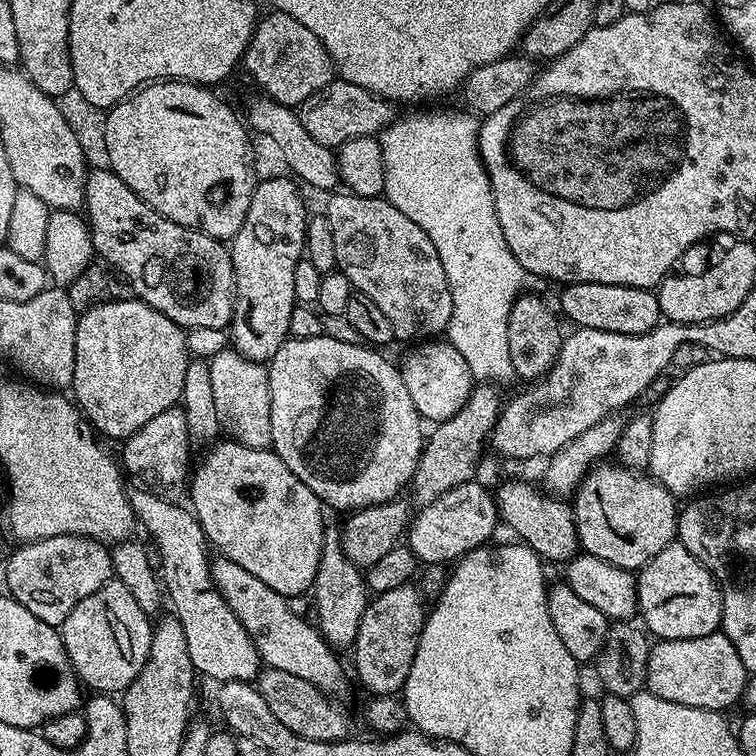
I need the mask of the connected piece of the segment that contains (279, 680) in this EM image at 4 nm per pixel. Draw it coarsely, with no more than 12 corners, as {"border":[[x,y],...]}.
{"border":[[265,667],[274,718],[318,742],[347,740],[348,720],[298,674]]}

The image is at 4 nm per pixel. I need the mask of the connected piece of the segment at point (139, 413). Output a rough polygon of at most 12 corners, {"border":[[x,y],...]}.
{"border":[[143,300],[76,321],[71,395],[123,442],[181,403],[188,340]]}

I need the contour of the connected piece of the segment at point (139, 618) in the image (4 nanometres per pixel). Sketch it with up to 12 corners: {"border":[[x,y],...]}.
{"border":[[113,578],[58,631],[81,685],[120,694],[153,627]]}

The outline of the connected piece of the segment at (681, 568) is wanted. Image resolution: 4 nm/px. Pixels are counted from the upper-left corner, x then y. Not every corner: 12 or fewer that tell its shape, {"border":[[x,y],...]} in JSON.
{"border":[[679,542],[639,569],[636,602],[657,641],[721,627],[720,590]]}

